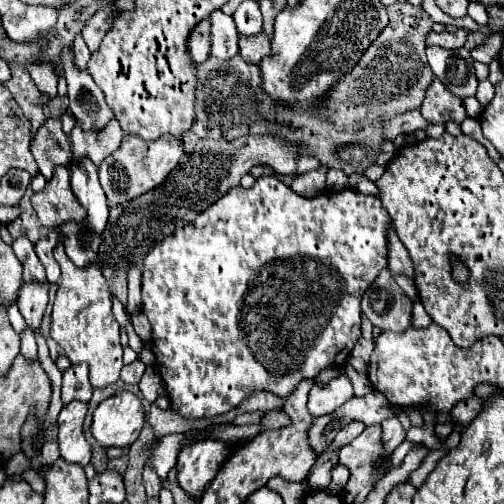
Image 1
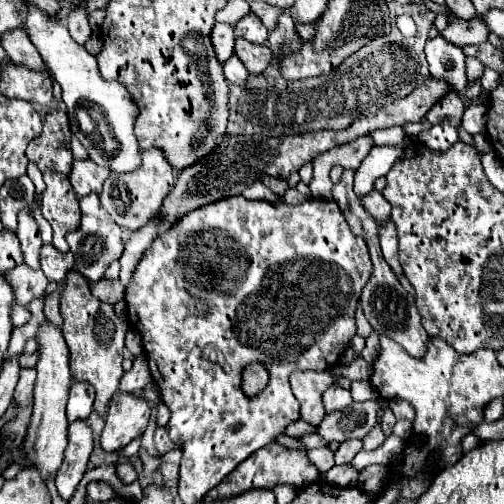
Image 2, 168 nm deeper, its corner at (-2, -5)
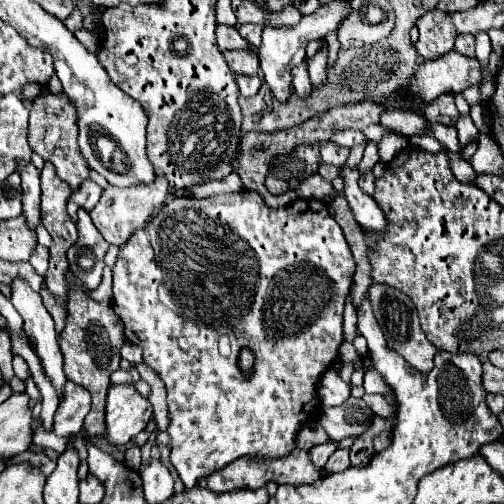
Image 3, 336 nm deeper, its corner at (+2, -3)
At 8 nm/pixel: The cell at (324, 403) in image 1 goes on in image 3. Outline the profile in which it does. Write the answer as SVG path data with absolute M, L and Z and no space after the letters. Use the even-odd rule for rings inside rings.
M326 370L318 382L318 398L322 406L340 406L350 398L350 386L340 378L336 370Z

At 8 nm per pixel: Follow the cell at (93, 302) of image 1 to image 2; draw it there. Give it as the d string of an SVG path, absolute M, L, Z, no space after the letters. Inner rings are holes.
M68 272L64 290L62 290L62 334L70 348L70 370L74 380L90 382L96 388L94 410L104 416L110 398L116 394L122 370L122 350L124 350L124 336L128 332L128 324L116 316L110 304L100 302L90 294L88 280L78 272Z

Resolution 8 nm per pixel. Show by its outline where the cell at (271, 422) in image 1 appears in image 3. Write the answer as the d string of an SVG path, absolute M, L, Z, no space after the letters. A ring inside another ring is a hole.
M336 450L330 456L330 460L326 462L326 470L330 470L330 472L344 472L350 466L348 454L350 454L350 450Z

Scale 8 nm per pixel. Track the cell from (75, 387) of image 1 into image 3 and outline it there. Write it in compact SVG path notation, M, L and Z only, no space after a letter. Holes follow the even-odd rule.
M66 382L66 396L60 404L54 420L54 432L58 436L78 434L82 430L84 418L90 412L90 392L84 386Z

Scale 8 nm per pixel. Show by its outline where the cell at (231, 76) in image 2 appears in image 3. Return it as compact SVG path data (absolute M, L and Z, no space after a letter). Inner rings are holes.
M240 74L236 76L236 82L238 82L242 96L254 96L262 84L262 80L258 76L240 76Z

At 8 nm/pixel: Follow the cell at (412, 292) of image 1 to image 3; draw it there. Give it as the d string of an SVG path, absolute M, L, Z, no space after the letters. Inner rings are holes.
M342 168L340 170L340 176L344 178L344 196L348 200L348 206L350 210L354 212L354 218L358 220L358 224L364 228L364 230L374 230L374 232L384 232L388 222L386 222L386 214L382 214L380 206L374 202L372 196L364 194L360 188L358 188L358 170L348 170L348 168Z

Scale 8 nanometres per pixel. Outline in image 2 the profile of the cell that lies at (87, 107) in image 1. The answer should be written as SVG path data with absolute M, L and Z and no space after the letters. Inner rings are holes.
M26 4L26 18L24 18L24 30L30 36L30 42L38 48L44 64L52 72L54 80L62 86L62 100L68 108L72 134L82 142L82 146L88 150L90 160L94 160L98 166L106 166L112 172L132 172L142 164L138 140L134 136L134 120L138 116L138 108L130 96L130 92L120 82L106 82L98 70L96 56L92 56L84 46L76 44L72 36L68 34L68 28L58 22L56 18L50 18L44 14L38 6ZM96 106L100 114L104 114L106 122L98 124L96 134L84 134L76 120L76 108L92 108Z

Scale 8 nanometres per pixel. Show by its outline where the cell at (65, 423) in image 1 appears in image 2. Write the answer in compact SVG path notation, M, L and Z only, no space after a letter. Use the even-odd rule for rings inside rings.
M76 420L68 428L68 446L64 450L64 462L56 474L56 488L62 500L70 500L82 480L92 452L92 430L84 420Z

